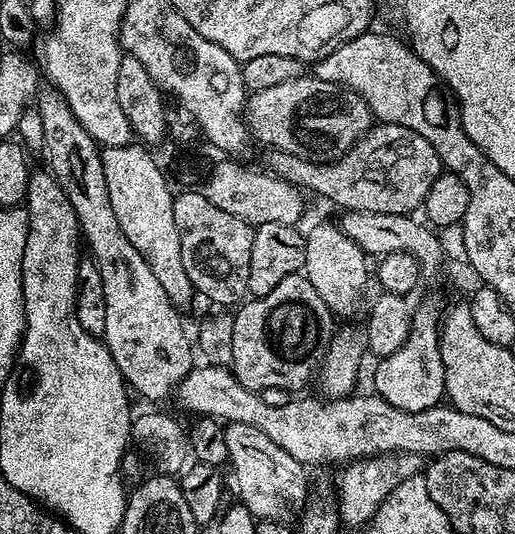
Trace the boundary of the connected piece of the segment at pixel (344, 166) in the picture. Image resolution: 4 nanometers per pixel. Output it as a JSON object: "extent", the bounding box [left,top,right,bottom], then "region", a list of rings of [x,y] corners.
{"extent":[271,123,442,216],"region":[[[373,123],[367,134],[361,136],[345,156],[328,164],[315,164],[298,158],[298,154],[273,151],[271,155],[271,175],[325,196],[344,212],[395,216],[415,213],[415,208],[417,211],[423,205],[430,186],[442,174],[442,165],[434,146],[430,146],[422,134],[414,134],[414,130],[401,124]]]}

